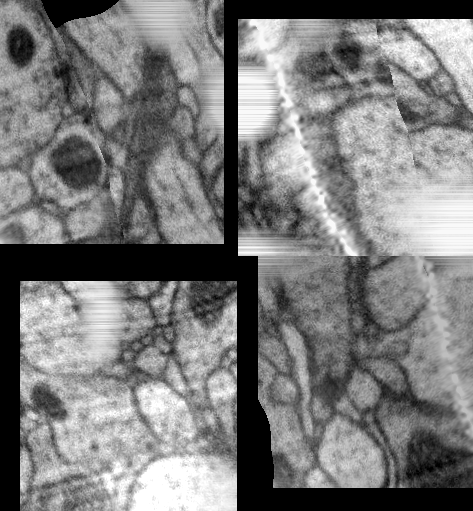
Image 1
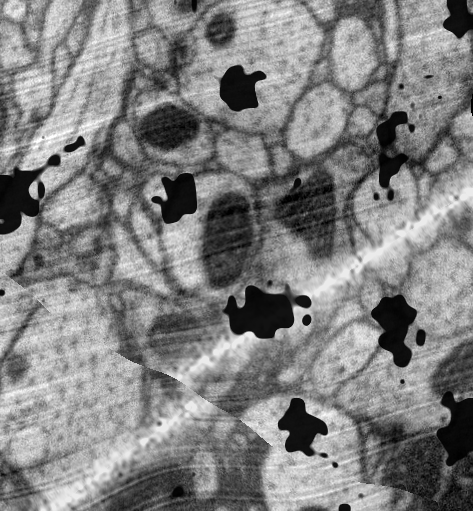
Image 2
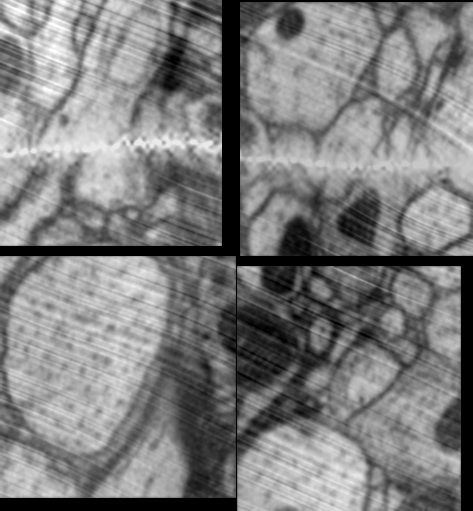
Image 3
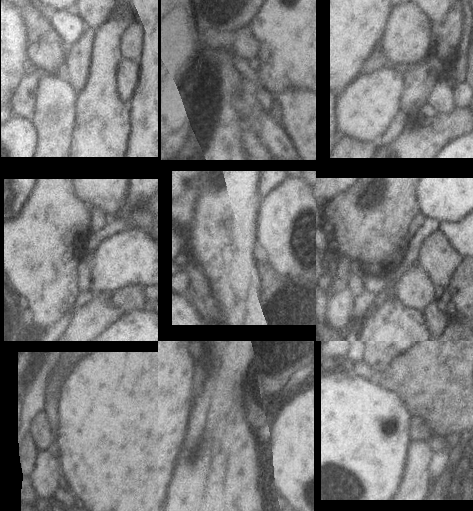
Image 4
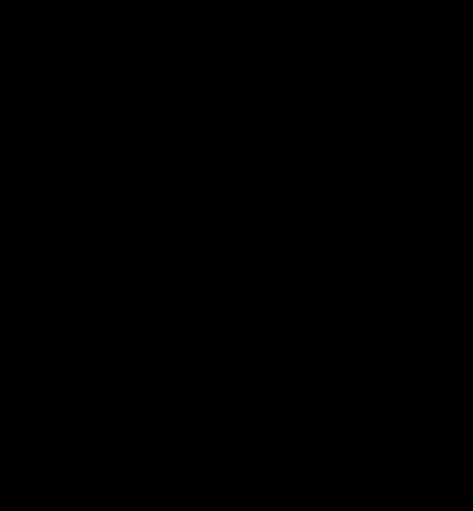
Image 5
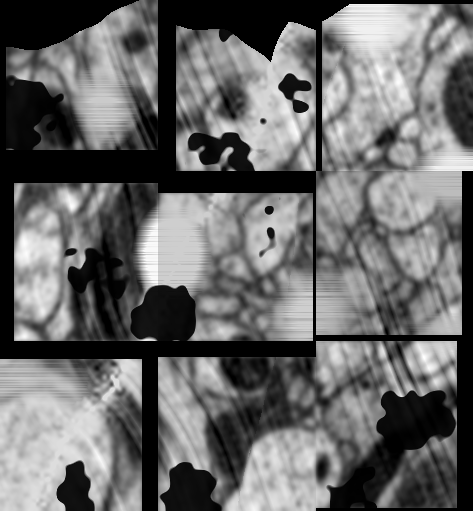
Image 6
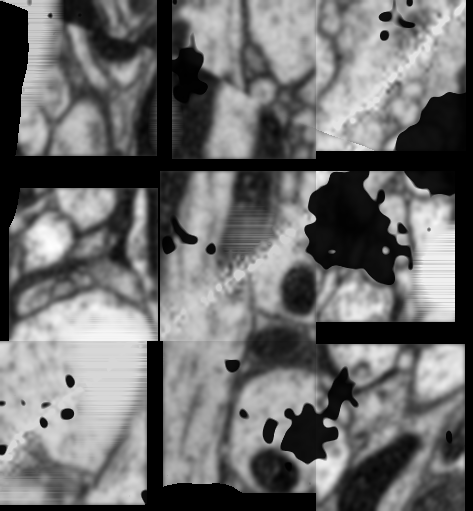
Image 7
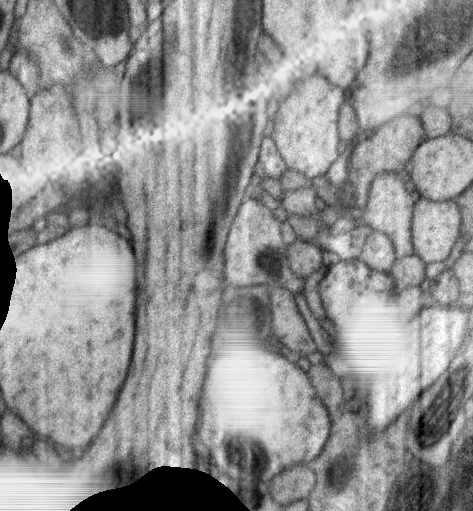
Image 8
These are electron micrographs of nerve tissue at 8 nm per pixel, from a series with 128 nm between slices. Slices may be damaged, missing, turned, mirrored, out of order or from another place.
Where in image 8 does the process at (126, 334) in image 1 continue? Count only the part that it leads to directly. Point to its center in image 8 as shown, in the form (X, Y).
(388, 211)

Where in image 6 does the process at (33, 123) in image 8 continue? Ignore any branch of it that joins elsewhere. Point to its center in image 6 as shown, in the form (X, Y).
(29, 283)

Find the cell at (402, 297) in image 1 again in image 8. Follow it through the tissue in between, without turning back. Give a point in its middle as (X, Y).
(339, 58)

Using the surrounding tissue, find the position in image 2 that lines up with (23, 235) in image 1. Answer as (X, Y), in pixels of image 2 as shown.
(219, 197)

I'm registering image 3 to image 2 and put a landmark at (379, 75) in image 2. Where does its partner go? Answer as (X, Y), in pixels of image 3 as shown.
(433, 83)

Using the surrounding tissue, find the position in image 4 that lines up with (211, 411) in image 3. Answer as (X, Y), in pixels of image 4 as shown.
(259, 458)

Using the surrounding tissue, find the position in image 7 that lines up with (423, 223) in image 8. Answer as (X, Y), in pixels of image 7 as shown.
(410, 221)

